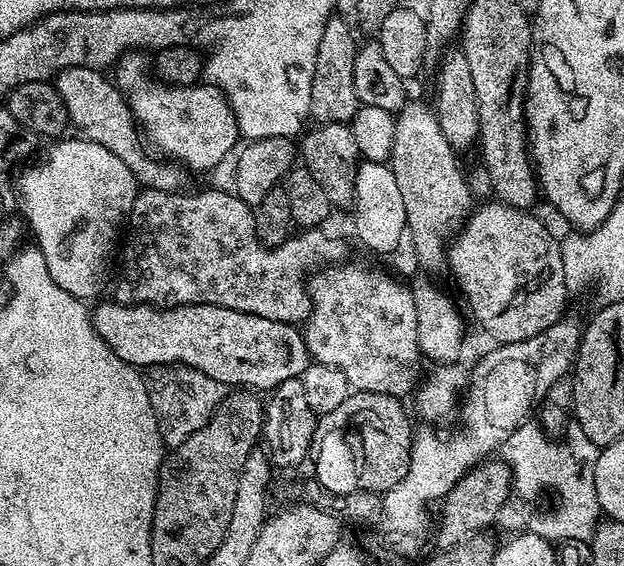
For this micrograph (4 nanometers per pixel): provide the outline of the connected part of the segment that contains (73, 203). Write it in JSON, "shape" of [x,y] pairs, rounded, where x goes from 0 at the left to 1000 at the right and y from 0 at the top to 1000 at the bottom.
{"shape":[[[117,242],[93,247],[101,251],[48,290],[56,293],[40,295],[43,300],[29,314],[29,357],[46,412],[50,406],[61,426],[58,440],[71,452],[82,495],[103,516],[146,530],[159,525],[176,468],[184,468],[192,408],[207,387],[224,323],[192,276],[138,244]]]}

